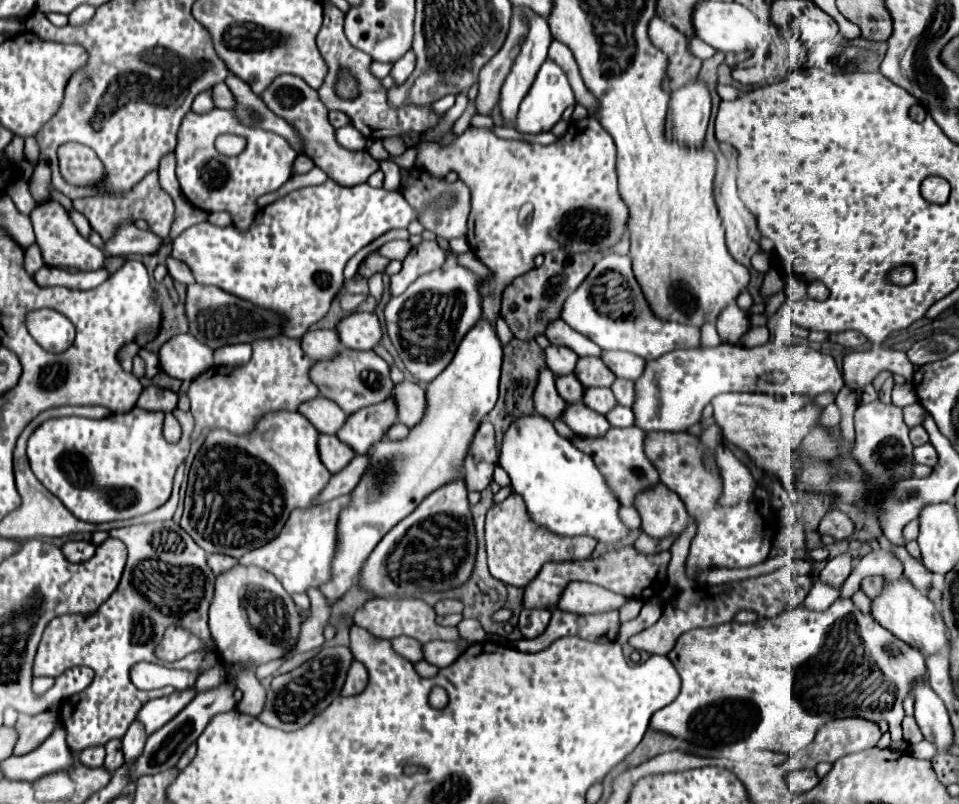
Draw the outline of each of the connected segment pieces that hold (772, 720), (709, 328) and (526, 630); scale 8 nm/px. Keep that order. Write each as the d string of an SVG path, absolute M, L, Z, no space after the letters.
M836 599L826 611L822 613L816 613L816 611L808 611L804 609L802 605L798 607L792 607L788 611L784 611L782 615L774 617L774 619L760 619L756 623L750 623L750 625L744 625L744 623L726 623L726 625L720 625L720 627L710 627L710 629L692 629L688 633L684 633L674 649L668 653L672 665L676 667L680 679L682 679L682 689L680 689L680 695L670 703L666 705L664 709L656 711L656 715L652 715L650 719L650 729L652 731L658 731L658 733L666 733L666 735L672 735L672 737L678 737L678 739L684 739L692 745L700 745L700 747L706 747L706 749L722 749L724 745L730 745L730 755L732 753L738 753L738 751L756 751L756 749L768 749L768 751L778 751L778 753L784 753L784 755L794 755L798 753L800 749L808 747L812 741L814 741L814 735L818 731L820 725L824 725L828 719L836 719L836 717L850 717L850 715L856 715L856 717L864 717L864 719L872 719L876 723L880 723L882 719L888 721L888 727L890 727L890 733L892 733L892 741L898 741L902 739L902 719L904 719L904 709L902 709L902 701L904 697L910 693L910 687L912 687L912 681L922 677L926 673L926 665L924 665L924 657L920 655L920 651L908 647L904 641L896 639L890 631L886 631L880 623L874 621L872 615L864 615L854 603L852 599Z
M704 323L702 325L702 347L714 347L714 345L720 345L718 331L714 323Z
M522 609L518 629L522 631L524 637L532 639L548 627L548 621L550 621L550 611L548 609Z

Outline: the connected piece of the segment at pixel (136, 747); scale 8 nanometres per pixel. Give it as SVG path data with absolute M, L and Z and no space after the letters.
M132 723L132 727L128 729L128 733L122 739L122 751L124 751L124 759L126 765L132 765L144 751L144 743L146 743L144 731L140 731L140 727L136 727L136 723Z

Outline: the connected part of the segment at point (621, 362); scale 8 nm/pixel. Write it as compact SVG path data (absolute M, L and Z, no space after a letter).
M604 351L602 361L608 365L610 371L614 371L620 379L636 381L642 377L646 361L634 353L622 353L622 351Z

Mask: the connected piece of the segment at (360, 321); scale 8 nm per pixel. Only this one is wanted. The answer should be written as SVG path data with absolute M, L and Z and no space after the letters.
M352 313L338 325L344 347L356 351L372 351L382 341L382 327L376 313Z

